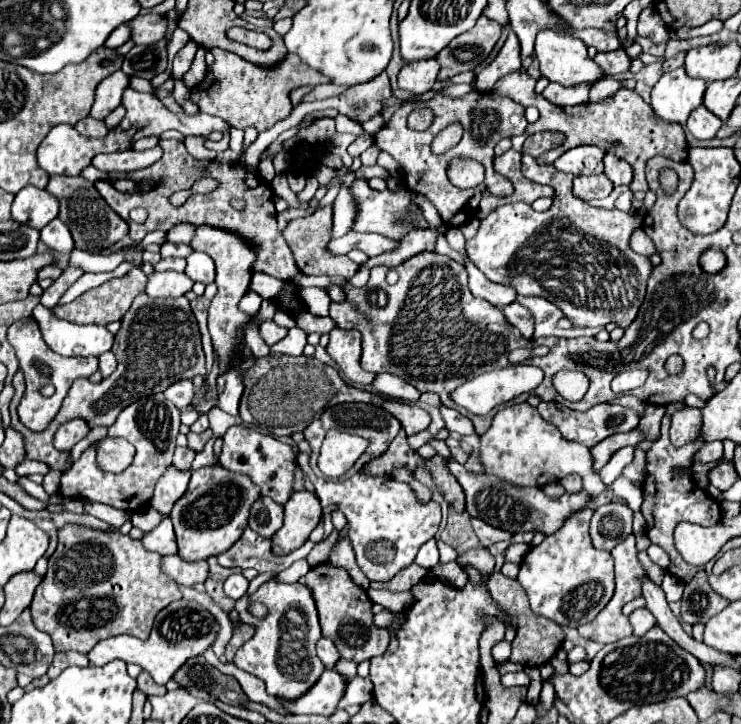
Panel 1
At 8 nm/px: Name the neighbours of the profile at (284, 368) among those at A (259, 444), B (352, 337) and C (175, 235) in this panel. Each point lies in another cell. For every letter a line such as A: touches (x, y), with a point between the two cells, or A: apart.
A: touches (261, 430)
B: touches (343, 376)
C: apart

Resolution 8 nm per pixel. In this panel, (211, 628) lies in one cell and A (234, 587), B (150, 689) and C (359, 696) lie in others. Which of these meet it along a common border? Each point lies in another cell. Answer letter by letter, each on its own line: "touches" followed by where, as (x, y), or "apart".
A: apart
B: touches (152, 677)
C: apart

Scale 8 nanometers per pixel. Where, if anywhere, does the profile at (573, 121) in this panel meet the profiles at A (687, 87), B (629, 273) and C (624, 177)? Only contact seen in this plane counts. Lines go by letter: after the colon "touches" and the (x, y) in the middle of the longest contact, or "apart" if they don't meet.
A: touches (663, 119)
B: touches (542, 164)
C: touches (625, 161)

